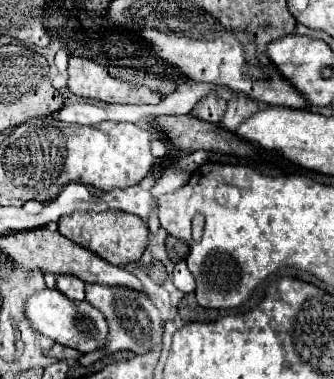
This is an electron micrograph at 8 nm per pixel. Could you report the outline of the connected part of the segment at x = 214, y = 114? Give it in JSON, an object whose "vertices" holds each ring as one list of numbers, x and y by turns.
{"vertices":[[210,93,196,103,196,107,192,109,192,115,202,121,208,121,208,123,218,123,222,119,224,111,226,111,226,101,220,99,218,95]]}

